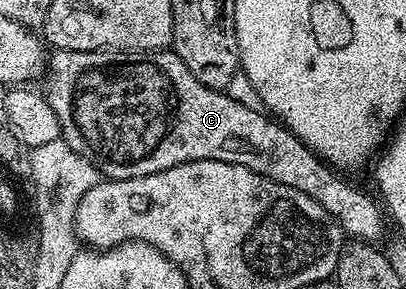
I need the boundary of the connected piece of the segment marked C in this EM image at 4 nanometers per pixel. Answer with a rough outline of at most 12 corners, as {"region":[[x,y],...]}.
{"region":[[58,48],[61,139],[102,177],[238,164],[354,241],[387,216],[172,50]]}

